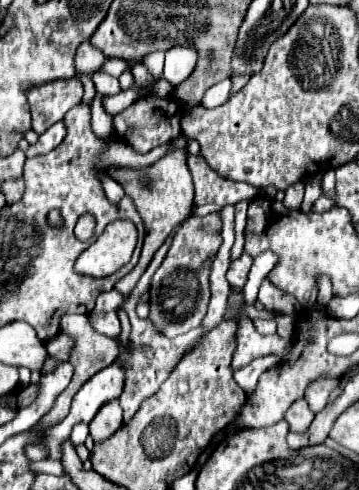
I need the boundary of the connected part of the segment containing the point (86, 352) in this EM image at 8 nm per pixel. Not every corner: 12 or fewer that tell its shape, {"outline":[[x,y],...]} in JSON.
{"outline":[[64,315],[60,331],[74,339],[70,385],[38,425],[62,421],[76,389],[118,355],[87,315]]}

